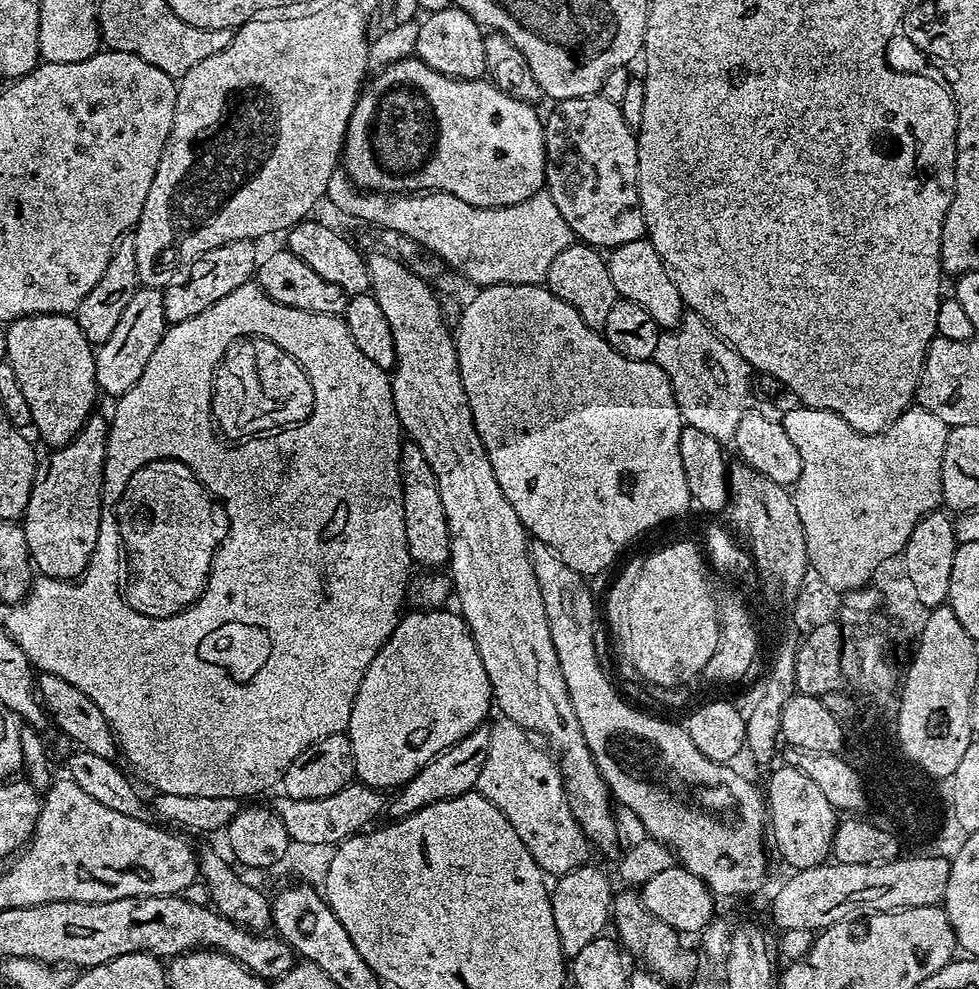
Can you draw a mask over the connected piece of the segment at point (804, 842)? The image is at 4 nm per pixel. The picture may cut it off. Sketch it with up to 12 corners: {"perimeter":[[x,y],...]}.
{"perimeter":[[806,774],[769,778],[770,836],[789,869],[829,859],[838,812]]}

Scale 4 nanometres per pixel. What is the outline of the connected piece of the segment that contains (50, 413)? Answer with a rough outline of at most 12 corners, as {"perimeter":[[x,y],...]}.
{"perimeter":[[71,315],[7,325],[7,363],[53,449],[93,415],[96,354]]}

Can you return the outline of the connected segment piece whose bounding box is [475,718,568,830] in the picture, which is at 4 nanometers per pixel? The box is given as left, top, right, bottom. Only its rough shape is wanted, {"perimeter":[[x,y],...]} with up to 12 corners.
{"perimeter":[[512,720],[490,728],[475,791],[526,830],[568,802],[555,759]]}

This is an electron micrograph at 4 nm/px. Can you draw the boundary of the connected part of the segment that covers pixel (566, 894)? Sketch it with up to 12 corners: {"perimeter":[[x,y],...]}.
{"perimeter":[[592,862],[551,885],[571,958],[609,927],[614,887]]}

